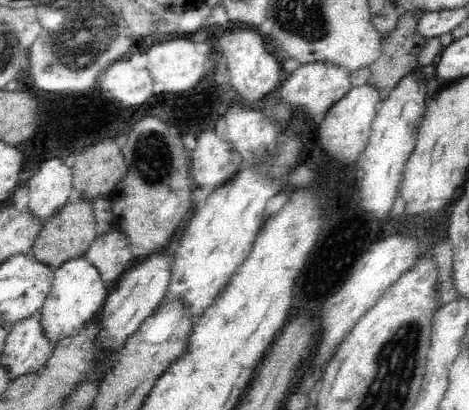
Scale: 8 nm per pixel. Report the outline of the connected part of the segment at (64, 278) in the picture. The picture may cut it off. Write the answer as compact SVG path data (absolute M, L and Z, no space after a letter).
M85 255L60 264L60 267L55 271L50 293L40 309L40 321L45 337L53 345L58 345L62 339L78 335L84 324L98 318L110 290L106 282L102 280L98 269L92 265L92 262L88 262Z

